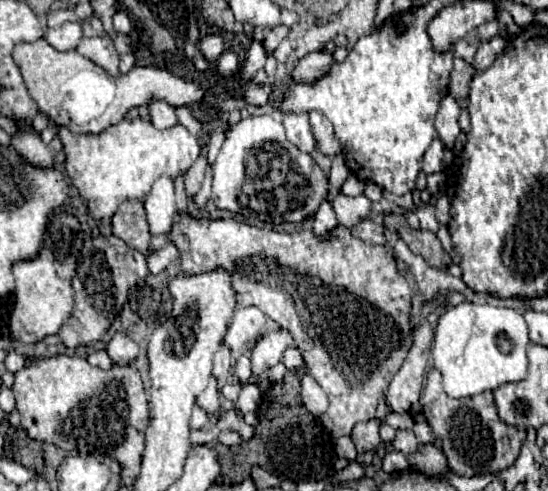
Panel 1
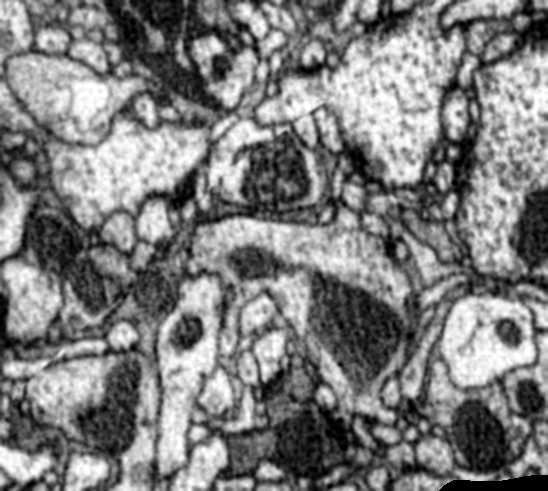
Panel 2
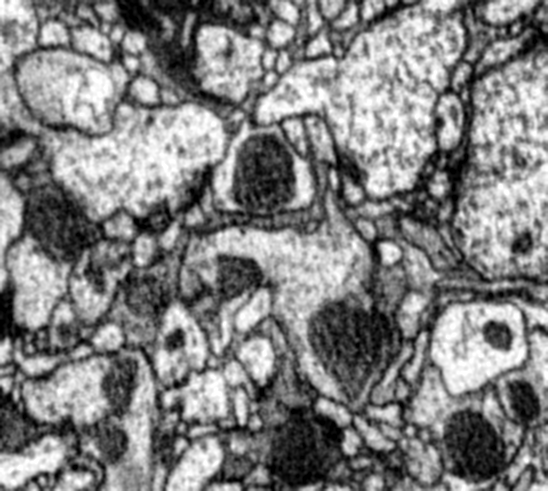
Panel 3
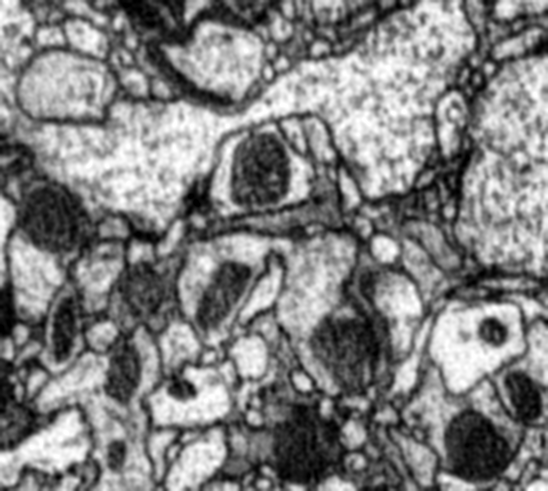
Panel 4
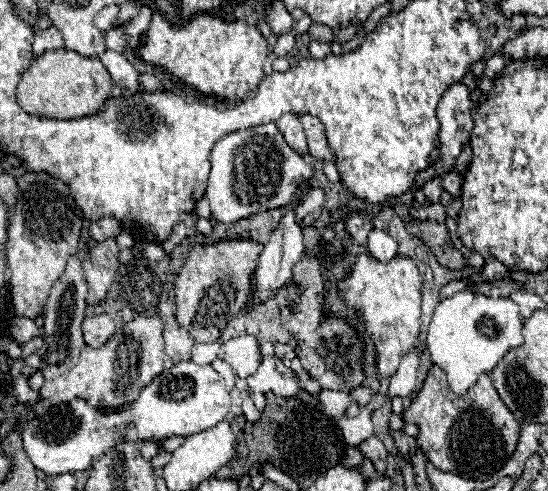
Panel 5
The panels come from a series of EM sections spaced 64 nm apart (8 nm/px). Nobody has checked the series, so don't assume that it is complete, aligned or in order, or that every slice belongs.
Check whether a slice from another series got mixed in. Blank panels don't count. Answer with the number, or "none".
none

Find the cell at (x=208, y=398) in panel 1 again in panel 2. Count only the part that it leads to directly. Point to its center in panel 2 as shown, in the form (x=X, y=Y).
(x=218, y=398)

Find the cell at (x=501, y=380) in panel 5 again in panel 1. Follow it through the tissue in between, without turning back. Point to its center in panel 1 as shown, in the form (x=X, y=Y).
(x=535, y=402)

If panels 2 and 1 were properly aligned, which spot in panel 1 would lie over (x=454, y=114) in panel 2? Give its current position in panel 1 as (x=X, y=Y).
(x=447, y=121)

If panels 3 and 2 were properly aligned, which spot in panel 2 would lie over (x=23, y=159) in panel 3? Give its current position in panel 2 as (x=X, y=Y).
(x=16, y=166)

